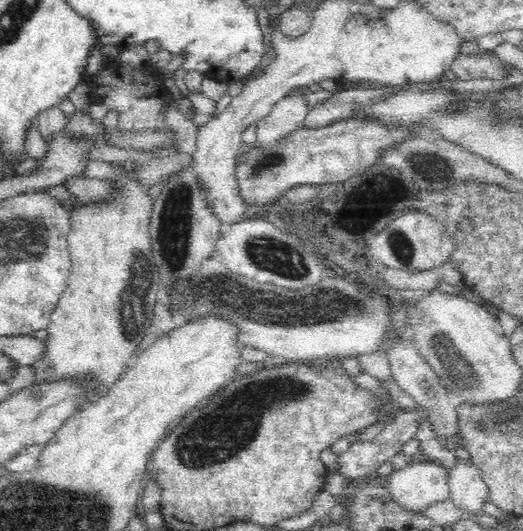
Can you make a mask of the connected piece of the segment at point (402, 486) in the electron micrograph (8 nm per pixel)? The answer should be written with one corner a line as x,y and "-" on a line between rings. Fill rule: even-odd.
428,461
409,463
380,479
397,504
412,512
423,511
434,503
449,499
449,470

